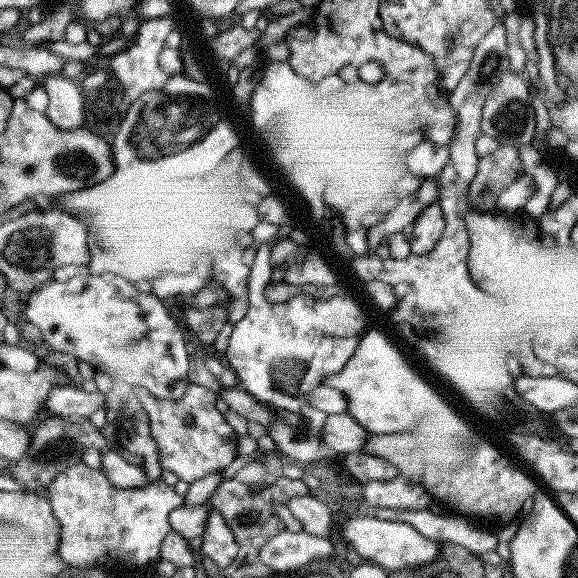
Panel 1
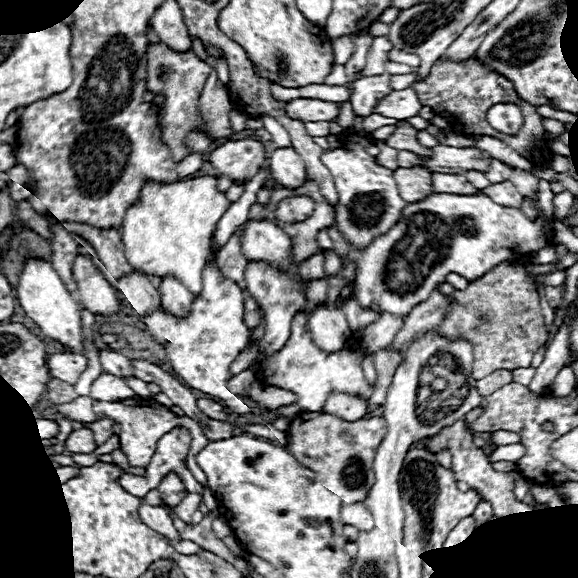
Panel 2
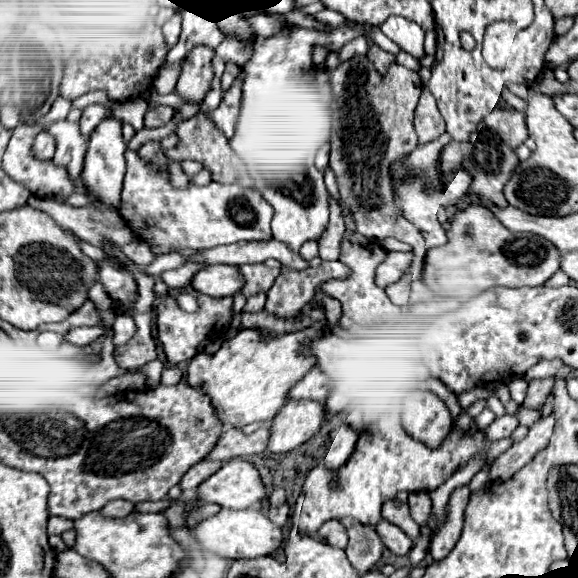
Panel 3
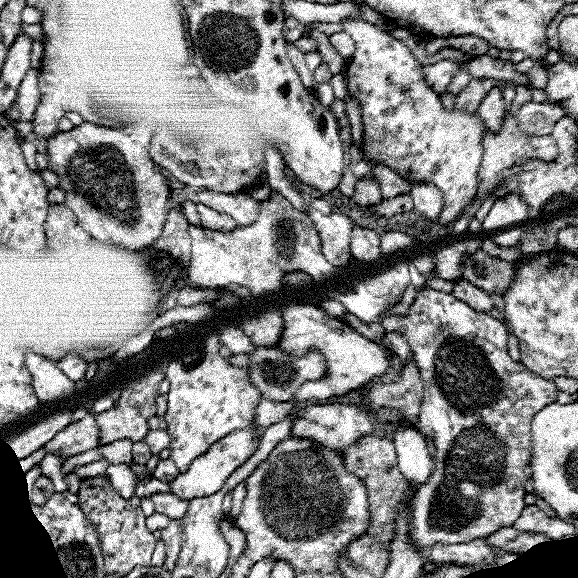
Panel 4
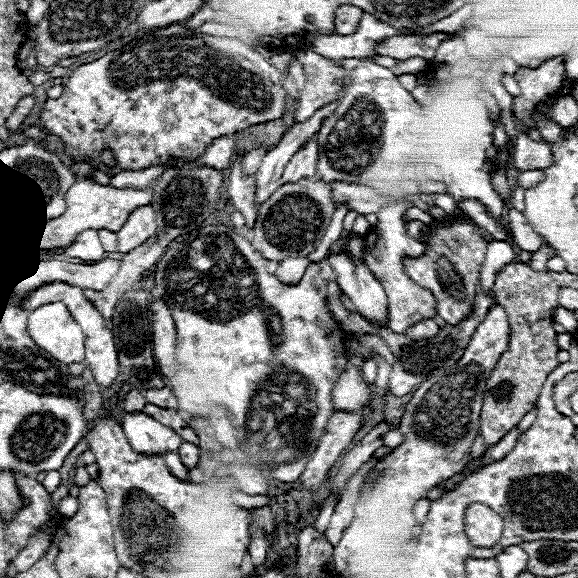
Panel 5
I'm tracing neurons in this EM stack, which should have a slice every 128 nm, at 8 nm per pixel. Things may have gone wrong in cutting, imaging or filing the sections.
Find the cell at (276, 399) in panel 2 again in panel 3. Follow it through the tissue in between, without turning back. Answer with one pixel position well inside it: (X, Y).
(373, 122)

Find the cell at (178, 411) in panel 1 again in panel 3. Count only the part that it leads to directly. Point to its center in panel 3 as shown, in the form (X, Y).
(383, 460)

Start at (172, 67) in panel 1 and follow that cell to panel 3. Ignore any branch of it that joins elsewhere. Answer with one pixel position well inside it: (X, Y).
(428, 122)

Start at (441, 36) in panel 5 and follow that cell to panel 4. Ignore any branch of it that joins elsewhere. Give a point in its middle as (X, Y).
(297, 505)

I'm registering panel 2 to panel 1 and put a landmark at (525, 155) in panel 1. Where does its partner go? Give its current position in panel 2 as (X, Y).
(374, 30)

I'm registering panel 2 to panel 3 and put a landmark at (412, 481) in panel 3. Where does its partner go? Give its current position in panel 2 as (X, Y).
(132, 449)

